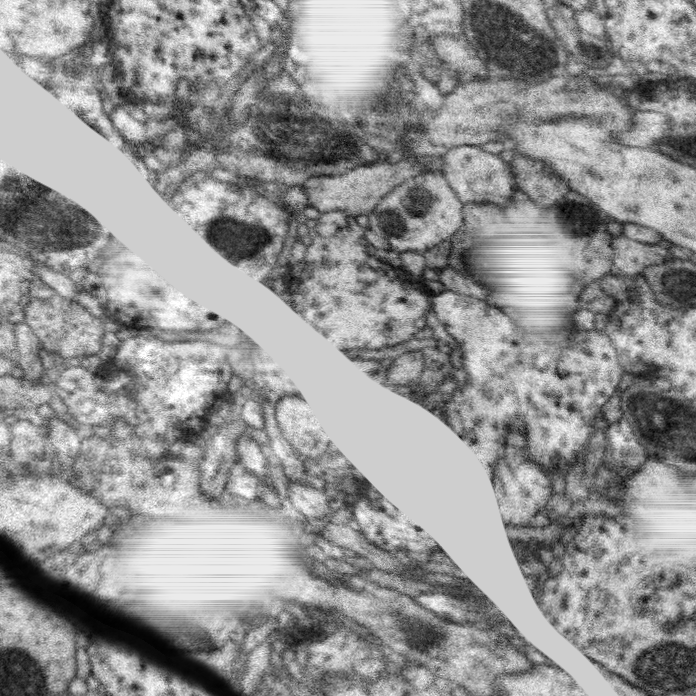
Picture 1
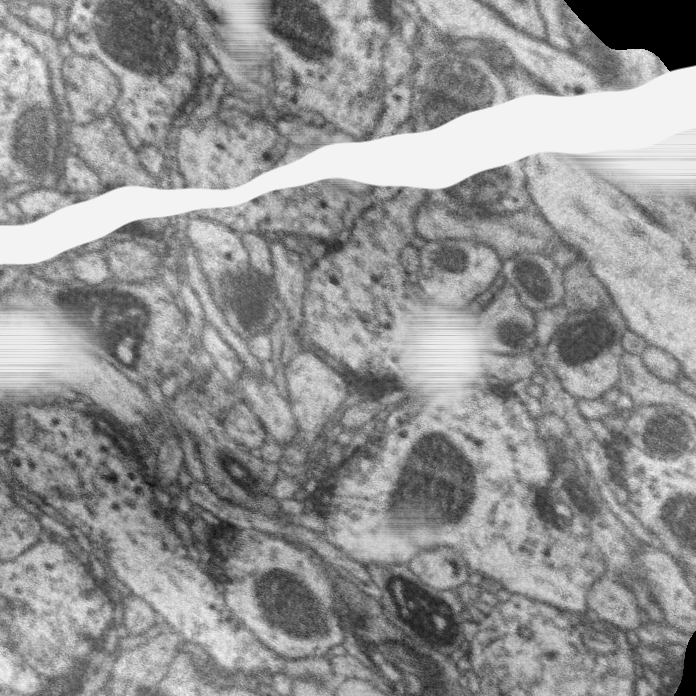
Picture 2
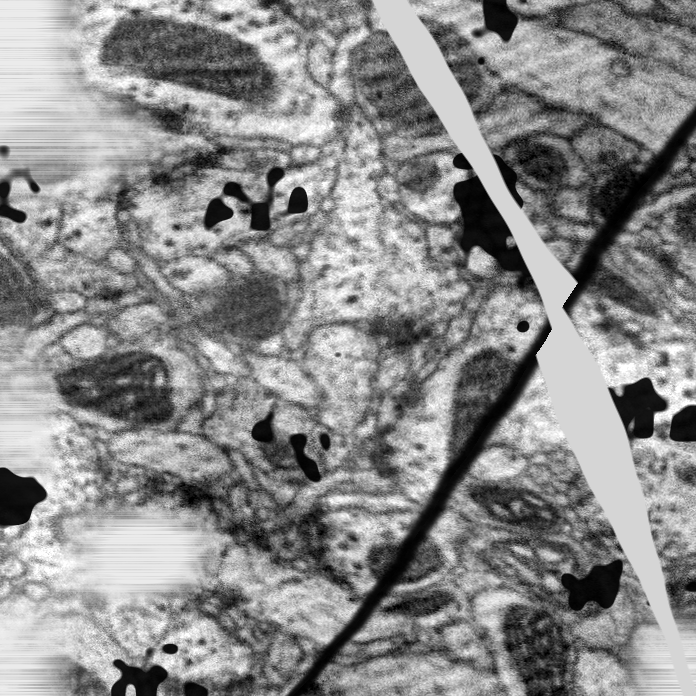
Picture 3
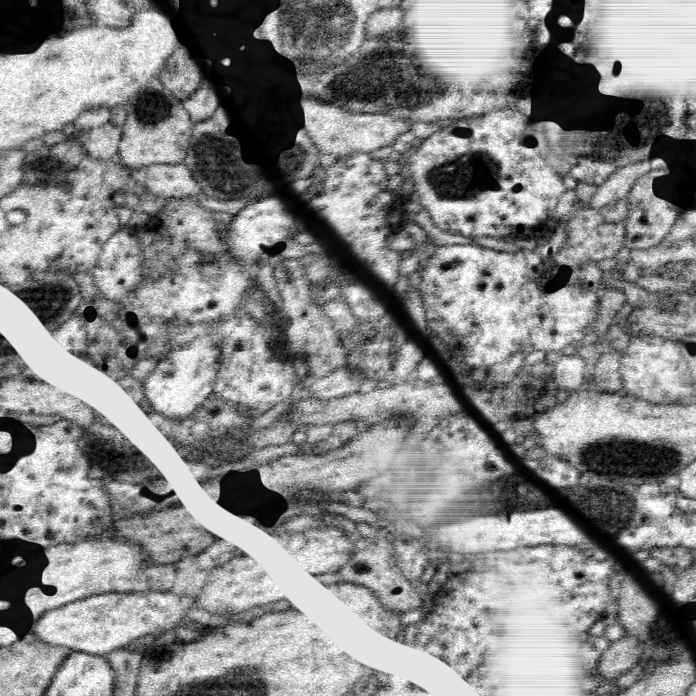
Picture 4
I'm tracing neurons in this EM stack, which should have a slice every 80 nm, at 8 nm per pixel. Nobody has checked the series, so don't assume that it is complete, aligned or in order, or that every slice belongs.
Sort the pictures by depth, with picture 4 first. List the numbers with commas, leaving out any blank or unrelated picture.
4, 1, 2, 3

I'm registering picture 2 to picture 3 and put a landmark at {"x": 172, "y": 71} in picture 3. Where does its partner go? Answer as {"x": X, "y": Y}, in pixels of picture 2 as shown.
{"x": 268, "y": 24}

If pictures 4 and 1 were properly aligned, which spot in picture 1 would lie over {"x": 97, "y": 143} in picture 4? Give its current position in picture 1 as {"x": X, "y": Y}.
{"x": 633, "y": 251}

